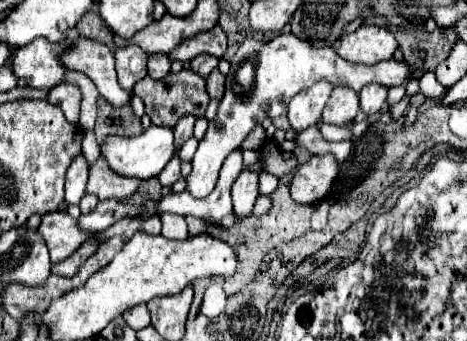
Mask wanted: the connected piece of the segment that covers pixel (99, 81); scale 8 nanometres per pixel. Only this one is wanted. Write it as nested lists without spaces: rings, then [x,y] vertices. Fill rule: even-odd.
[[[80,36],[62,52],[60,60],[68,70],[86,74],[112,106],[124,106],[130,102],[132,94],[120,88],[116,80],[114,52],[106,44]]]

